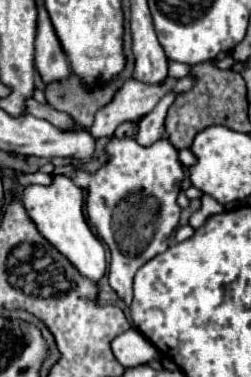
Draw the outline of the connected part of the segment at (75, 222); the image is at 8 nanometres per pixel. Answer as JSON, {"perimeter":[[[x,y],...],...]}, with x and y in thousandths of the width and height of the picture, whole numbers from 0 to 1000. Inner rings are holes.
{"perimeter":[[[211,464],[203,491],[108,491],[92,501],[92,544],[147,597],[155,618],[283,698],[315,714],[331,735],[355,735],[371,745],[394,745],[426,714],[418,687],[418,655],[410,645],[371,623],[339,570],[331,570],[331,501],[315,501],[275,469],[259,464]]]}

